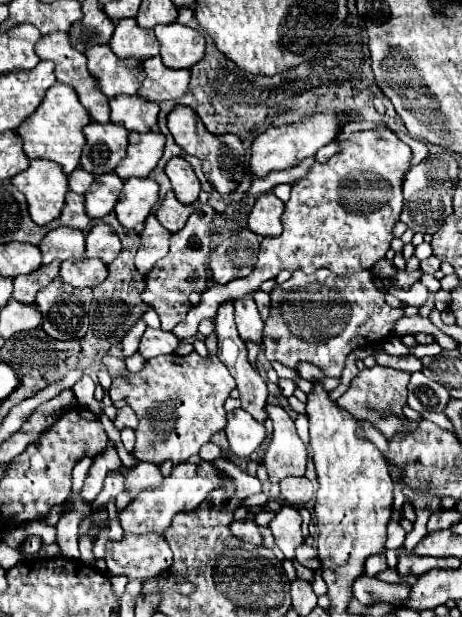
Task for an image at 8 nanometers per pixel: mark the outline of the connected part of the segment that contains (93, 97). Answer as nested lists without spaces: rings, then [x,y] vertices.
[[[45,35],[39,39],[39,43],[35,45],[35,51],[39,55],[41,61],[53,61],[55,63],[55,77],[59,83],[65,83],[69,87],[75,89],[81,105],[87,109],[89,117],[95,121],[95,123],[107,123],[109,121],[109,111],[107,111],[107,97],[101,95],[99,87],[95,87],[95,79],[91,79],[89,71],[87,71],[87,59],[83,53],[75,51],[67,39],[67,35]]]

